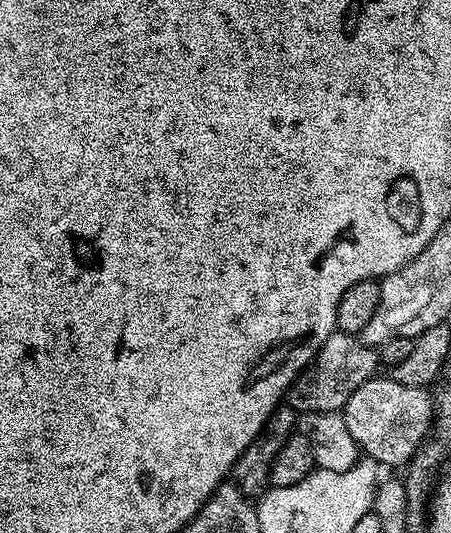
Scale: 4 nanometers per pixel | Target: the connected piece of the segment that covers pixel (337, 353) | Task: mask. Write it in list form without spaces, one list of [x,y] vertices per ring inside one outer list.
[[[334,332],[317,350],[313,361],[297,379],[290,384],[287,405],[298,415],[311,412],[344,411],[347,400],[351,400],[351,392],[359,388],[368,378],[378,373],[379,354],[374,347],[368,346],[358,337],[351,334]]]

